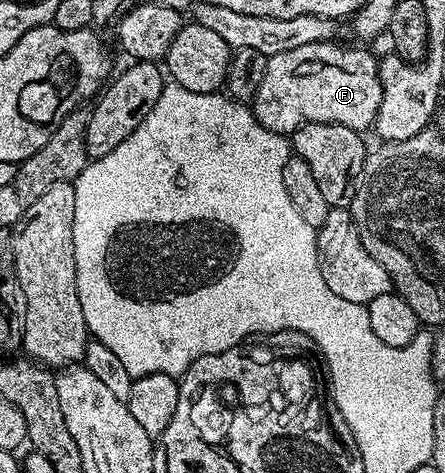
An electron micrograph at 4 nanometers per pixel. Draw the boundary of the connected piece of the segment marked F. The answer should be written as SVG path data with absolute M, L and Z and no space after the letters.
M338 41L304 44L302 48L292 48L289 52L277 52L270 55L267 67L259 81L259 87L250 103L255 119L269 132L277 132L284 136L295 133L297 128L305 124L345 124L345 128L353 128L367 132L374 127L375 117L381 108L381 80L379 79L380 59L370 54L370 49L350 50L347 46L338 46Z

